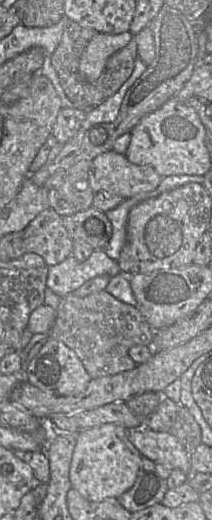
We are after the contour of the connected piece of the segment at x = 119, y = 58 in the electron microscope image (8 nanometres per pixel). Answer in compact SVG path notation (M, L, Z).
M67 19L61 41L51 55L51 63L58 75L60 85L67 98L77 108L90 109L97 107L114 95L130 77L134 69L135 60L138 57L137 43L135 36L133 36L125 47L108 58L105 68L97 80L93 82L86 81L79 72L79 63L88 43L96 33L98 32L93 29L82 27Z

